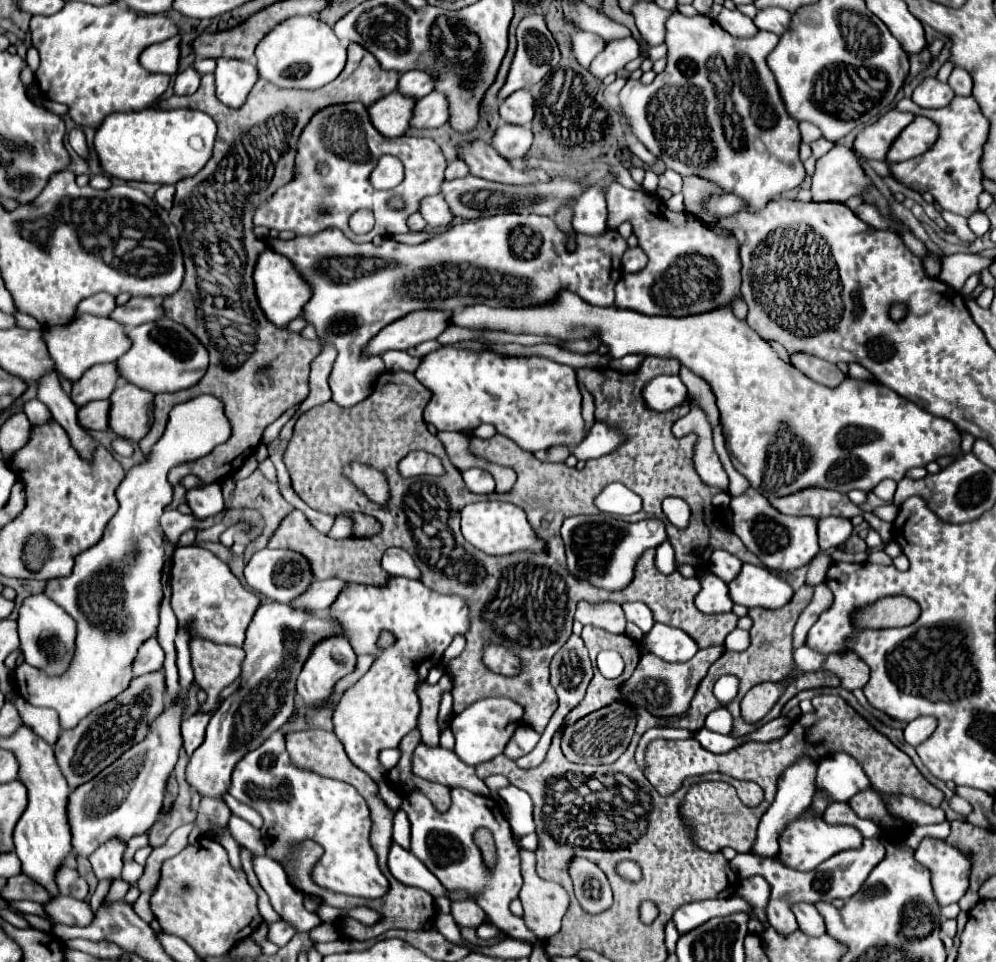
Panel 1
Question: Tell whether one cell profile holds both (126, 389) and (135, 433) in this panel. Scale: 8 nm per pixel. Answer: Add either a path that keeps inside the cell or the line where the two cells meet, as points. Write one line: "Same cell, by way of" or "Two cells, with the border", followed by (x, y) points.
Same cell, by way of (126, 411)

